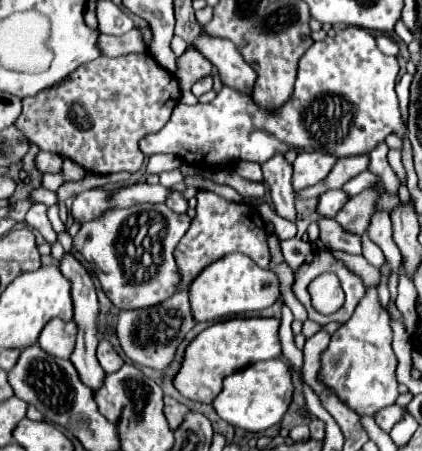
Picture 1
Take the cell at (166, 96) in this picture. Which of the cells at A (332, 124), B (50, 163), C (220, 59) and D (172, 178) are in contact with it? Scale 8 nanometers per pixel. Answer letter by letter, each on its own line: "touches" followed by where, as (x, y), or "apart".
A: touches (155, 131)
B: touches (51, 151)
C: apart
D: apart

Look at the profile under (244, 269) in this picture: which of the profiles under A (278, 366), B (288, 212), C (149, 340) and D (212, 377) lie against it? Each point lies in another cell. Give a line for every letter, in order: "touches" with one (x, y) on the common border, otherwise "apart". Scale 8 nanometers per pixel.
A: apart
B: apart
C: touches (189, 306)
D: touches (225, 317)

